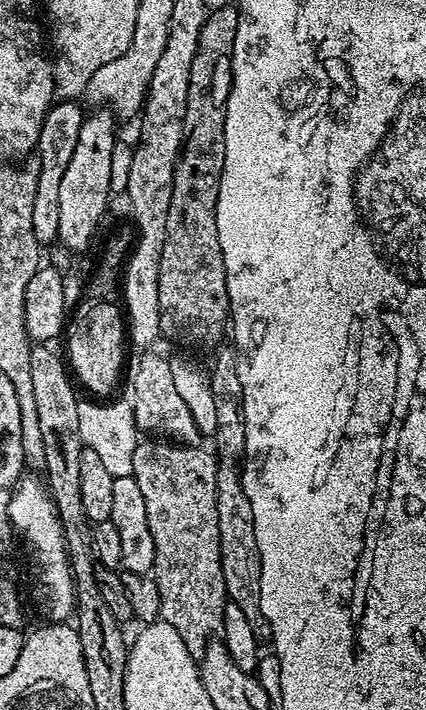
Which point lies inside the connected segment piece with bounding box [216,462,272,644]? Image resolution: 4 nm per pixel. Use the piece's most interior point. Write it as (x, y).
(241, 567)

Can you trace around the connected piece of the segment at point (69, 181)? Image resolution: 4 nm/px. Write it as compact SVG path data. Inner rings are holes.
M85 115L82 131L78 133L78 146L74 146L74 154L70 158L70 166L66 166L66 174L62 174L60 187L60 217L58 218L58 240L68 252L79 254L92 240L110 199L110 154L114 154L114 146L118 136L112 129L111 115Z

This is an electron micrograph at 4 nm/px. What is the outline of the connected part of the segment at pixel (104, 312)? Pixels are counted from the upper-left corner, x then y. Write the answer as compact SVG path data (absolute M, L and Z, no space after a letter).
M84 298L75 305L70 323L66 328L68 336L67 363L70 372L77 381L81 380L96 398L108 398L113 395L116 383L120 380L120 371L124 368L124 344L126 348L126 316L119 303L111 304L101 300Z

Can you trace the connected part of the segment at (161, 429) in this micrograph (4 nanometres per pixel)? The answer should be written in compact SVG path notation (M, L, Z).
M154 350L145 351L136 368L132 380L132 413L135 424L141 432L148 432L152 436L168 439L173 443L185 444L188 447L199 447L204 440L203 434L198 430L196 422L185 404L182 396L179 395L173 378L172 364L170 360L155 353Z

